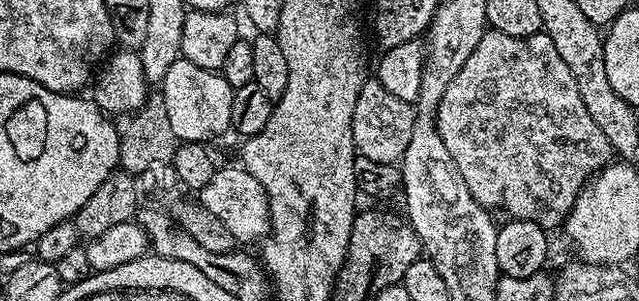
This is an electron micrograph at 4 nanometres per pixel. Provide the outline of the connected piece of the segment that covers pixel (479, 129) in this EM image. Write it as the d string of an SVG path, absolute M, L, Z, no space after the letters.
M491 29L485 31L482 41L474 45L474 53L466 57L466 65L458 69L458 77L454 77L454 81L450 81L450 86L446 88L438 105L436 124L442 141L446 141L446 149L450 149L450 157L454 157L454 165L458 165L458 173L462 173L462 181L466 181L466 189L470 189L478 205L489 209L501 207L512 214L509 216L513 220L525 219L542 229L553 229L556 226L559 228L574 209L580 191L614 159L610 141L606 141L606 133L602 133L602 128L594 122L594 117L590 117L586 104L582 101L582 93L578 93L578 81L574 81L566 61L562 61L558 49L554 49L554 41L543 33L530 37L510 37L510 33L498 33Z

